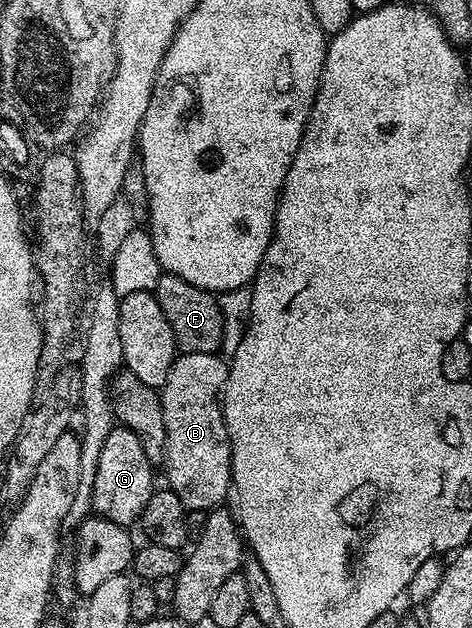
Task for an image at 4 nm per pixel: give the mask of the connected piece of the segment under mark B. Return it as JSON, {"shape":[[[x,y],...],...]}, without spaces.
{"shape":[[[175,355],[168,378],[160,390],[166,431],[166,480],[169,491],[180,498],[190,512],[213,510],[232,492],[230,435],[222,413],[222,392],[230,373],[221,355]]]}

